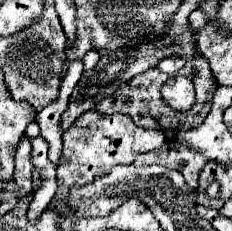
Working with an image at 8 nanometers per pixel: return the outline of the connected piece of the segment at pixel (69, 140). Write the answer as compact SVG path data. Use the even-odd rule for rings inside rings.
M96 111L82 113L64 133L64 151L60 157L60 165L56 167L58 191L52 197L50 205L66 203L68 193L74 185L80 187L84 183L92 183L96 181L96 177L102 177L116 165L132 165L140 153L148 153L156 147L162 147L164 141L166 141L164 133L138 127L128 115L122 113L100 115Z

